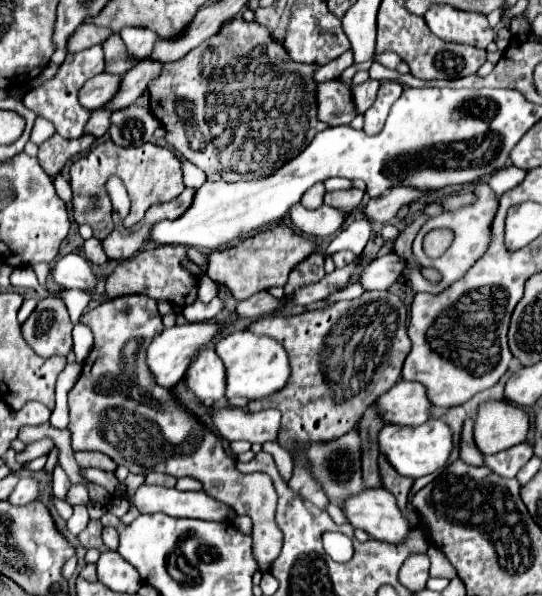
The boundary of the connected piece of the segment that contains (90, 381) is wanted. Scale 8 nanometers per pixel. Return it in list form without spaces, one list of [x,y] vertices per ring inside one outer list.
[[[128,294],[102,302],[94,310],[88,310],[80,322],[84,322],[94,334],[94,348],[82,364],[82,374],[74,388],[68,392],[68,410],[72,430],[72,450],[96,450],[108,454],[116,464],[126,466],[132,474],[164,472],[174,478],[192,476],[204,484],[208,496],[230,506],[236,514],[248,514],[254,522],[254,556],[262,572],[268,572],[272,562],[282,550],[282,530],[276,524],[276,490],[268,474],[242,474],[236,470],[236,458],[228,456],[222,442],[208,432],[196,418],[192,418],[174,398],[172,390],[164,390],[152,382],[152,374],[144,366],[144,354],[148,342],[164,328],[156,308],[156,300],[144,294]]]

